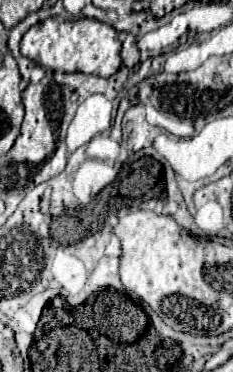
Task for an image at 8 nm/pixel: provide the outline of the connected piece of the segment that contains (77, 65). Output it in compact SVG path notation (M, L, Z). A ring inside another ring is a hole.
M49 17L33 25L21 39L21 53L33 59L43 69L61 71L81 71L99 77L111 77L121 67L121 41L115 27L97 19L77 19L65 21L59 17Z

